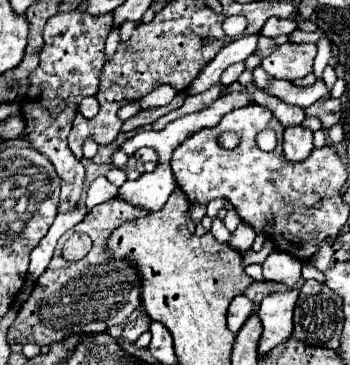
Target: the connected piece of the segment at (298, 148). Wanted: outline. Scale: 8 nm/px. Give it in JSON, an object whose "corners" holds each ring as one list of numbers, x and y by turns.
{"corners":[[301,125,287,127,283,139,283,153,287,161,305,161,313,151,313,133]]}

